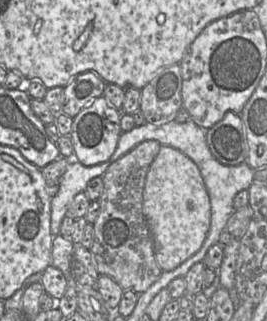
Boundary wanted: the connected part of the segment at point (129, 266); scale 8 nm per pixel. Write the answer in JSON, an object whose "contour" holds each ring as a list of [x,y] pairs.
{"contour":[[[143,141],[108,167],[102,176],[99,215],[93,224],[94,239],[90,251],[98,273],[111,277],[124,291],[132,290],[138,294],[144,293],[163,272],[155,259],[152,235],[143,214],[147,173],[160,148],[158,141]]]}

